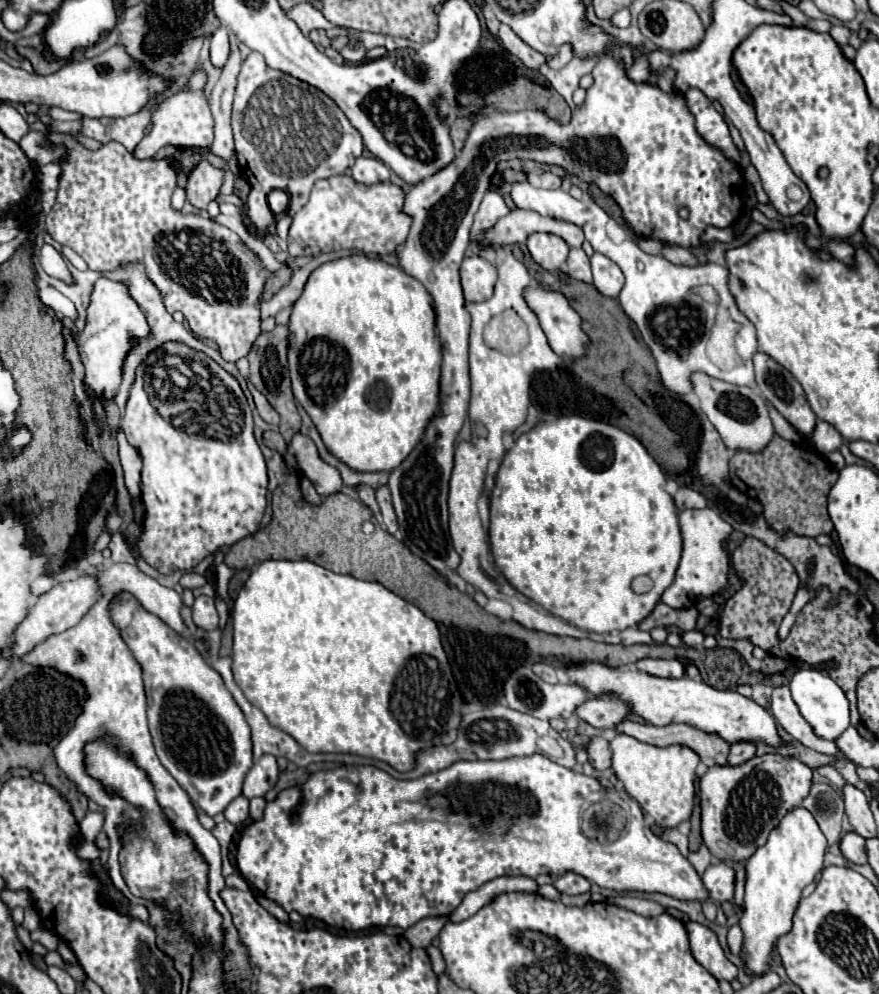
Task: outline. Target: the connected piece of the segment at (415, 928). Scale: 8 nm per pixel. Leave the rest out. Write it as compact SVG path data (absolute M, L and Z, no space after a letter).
M428 917L428 919L422 919L418 921L416 925L412 925L404 937L410 941L412 947L422 947L422 949L428 949L432 939L440 933L440 929L446 925L448 917Z

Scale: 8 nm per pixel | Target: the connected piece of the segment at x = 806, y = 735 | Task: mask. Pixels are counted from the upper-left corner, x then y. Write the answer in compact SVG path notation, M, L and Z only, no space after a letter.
M788 685L774 687L772 697L770 697L770 703L772 703L772 715L774 715L774 719L776 719L796 741L800 741L802 745L806 745L806 747L810 747L810 749L814 749L814 751L820 751L820 753L824 753L824 755L840 755L836 743L818 737L818 735L814 733L814 729L810 727L810 723L800 715L796 703L794 703L792 697L790 697Z

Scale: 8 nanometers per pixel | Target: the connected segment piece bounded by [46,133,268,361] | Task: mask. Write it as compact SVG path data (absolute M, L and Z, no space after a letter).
M46 133L46 137L48 137L48 141L54 141L54 145L60 145L60 147L66 151L66 157L62 157L60 163L58 163L58 165L62 167L60 185L58 185L58 197L56 197L56 203L54 203L52 211L46 215L46 231L50 233L50 237L52 237L54 241L58 241L60 245L72 247L72 249L88 263L88 267L90 267L92 271L102 271L102 273L104 273L104 271L112 271L112 269L120 267L120 265L126 263L126 261L134 261L134 259L144 261L146 273L148 273L148 277L154 281L154 285L160 289L166 309L178 309L178 311L182 311L184 317L186 317L186 321L188 321L188 325L190 325L190 329L192 329L192 333L194 333L198 339L212 339L212 341L218 345L220 355L222 355L226 361L238 361L238 359L246 357L246 355L250 353L250 349L252 349L256 337L262 333L262 331L260 331L260 295L262 295L262 287L264 287L264 283L266 283L268 273L264 271L264 267L262 267L258 255L256 255L254 251L250 251L250 249L240 241L240 237L238 237L234 231L222 227L222 225L216 223L216 221L210 221L208 217L182 215L182 213L178 213L178 211L174 211L174 209L170 207L170 197L172 197L174 189L176 189L176 169L174 169L172 157L138 161L138 159L134 159L132 153L130 153L124 145L120 145L118 141L108 141L108 143L104 143L100 149L90 151L90 149L86 149L86 147L76 139L76 135L72 135L72 133Z

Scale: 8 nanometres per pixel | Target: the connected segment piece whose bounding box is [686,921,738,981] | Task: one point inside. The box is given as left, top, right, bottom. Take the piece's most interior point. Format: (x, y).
(703, 941)

